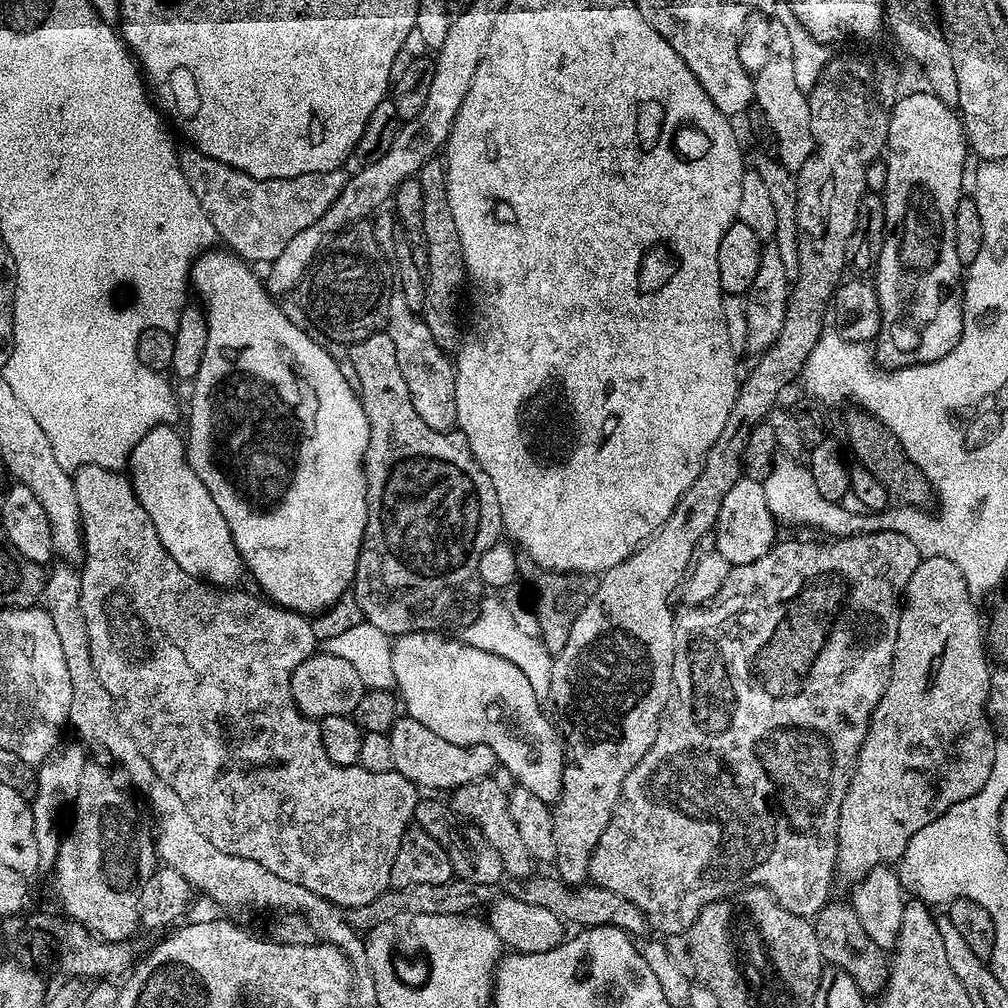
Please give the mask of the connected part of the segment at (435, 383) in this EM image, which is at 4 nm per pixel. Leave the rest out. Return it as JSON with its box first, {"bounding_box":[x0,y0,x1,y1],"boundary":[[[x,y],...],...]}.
{"bounding_box":[388,294,460,432],"boundary":[[[394,294],[388,307],[388,337],[394,342],[398,354],[398,366],[406,378],[406,390],[410,390],[410,402],[418,410],[418,418],[430,426],[430,430],[451,432],[457,427],[460,415],[456,401],[456,370],[449,353],[434,338],[427,321],[419,311],[412,309],[413,301],[404,294]]]}

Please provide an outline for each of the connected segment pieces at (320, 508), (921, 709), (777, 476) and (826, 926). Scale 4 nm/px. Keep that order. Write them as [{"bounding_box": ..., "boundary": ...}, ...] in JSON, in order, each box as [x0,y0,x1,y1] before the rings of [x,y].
[{"bounding_box":[186,250,370,614],"boundary":[[[212,250],[195,257],[190,273],[191,283],[195,287],[197,284],[204,291],[204,300],[208,303],[206,313],[209,337],[206,340],[201,368],[191,385],[192,409],[188,412],[188,432],[186,431],[188,461],[194,474],[202,478],[202,486],[210,490],[210,498],[214,498],[218,510],[222,510],[222,518],[226,518],[226,526],[230,526],[234,546],[244,559],[247,575],[249,577],[252,575],[256,579],[257,586],[261,588],[259,591],[271,603],[288,608],[291,612],[320,614],[345,595],[353,587],[356,579],[356,563],[368,521],[368,487],[364,481],[364,455],[370,438],[368,419],[360,404],[357,389],[352,388],[350,382],[346,382],[346,378],[342,378],[342,370],[338,370],[334,358],[330,358],[330,354],[326,354],[326,350],[322,350],[318,342],[302,334],[302,330],[298,330],[298,326],[294,326],[294,322],[286,318],[279,303],[268,291],[265,281],[261,277],[259,280],[241,257],[228,250],[216,251]]]},{"bounding_box":[834,556,998,882],"boundary":[[[926,556],[920,561],[920,565],[914,570],[914,574],[910,574],[910,582],[908,588],[904,592],[904,598],[902,601],[902,607],[900,610],[900,621],[898,622],[898,638],[896,639],[896,649],[894,650],[894,658],[892,659],[892,673],[888,679],[888,685],[884,688],[882,698],[878,702],[876,709],[872,711],[872,717],[868,719],[868,732],[864,735],[864,741],[860,746],[860,753],[856,755],[856,762],[850,769],[850,775],[852,777],[848,780],[848,785],[844,788],[844,797],[840,800],[840,813],[835,813],[834,816],[834,843],[836,845],[836,869],[837,873],[845,876],[846,879],[856,882],[863,877],[864,873],[872,871],[874,868],[881,866],[891,865],[893,862],[899,861],[900,857],[904,855],[906,846],[908,845],[908,839],[914,834],[918,834],[918,830],[922,830],[922,826],[926,826],[930,822],[934,822],[939,818],[946,809],[950,806],[954,806],[958,802],[962,802],[966,798],[970,798],[974,794],[978,794],[978,790],[982,790],[982,786],[986,786],[986,778],[990,778],[990,770],[994,766],[994,754],[996,753],[996,746],[998,743],[997,733],[994,731],[992,723],[988,720],[988,687],[992,681],[992,672],[988,664],[990,665],[989,657],[986,655],[986,632],[982,627],[982,620],[980,624],[980,616],[972,609],[972,603],[974,603],[974,597],[969,592],[966,586],[966,578],[962,578],[962,574],[958,570],[958,566],[954,566],[954,562],[950,562],[946,558],[941,556]]]},{"bounding_box":[762,455,861,537],"boundary":[[[777,455],[772,463],[772,469],[767,478],[762,481],[766,490],[766,498],[772,505],[772,511],[777,517],[785,516],[788,520],[797,520],[800,524],[805,524],[808,528],[817,528],[820,532],[830,532],[833,537],[851,535],[857,531],[861,513],[851,512],[848,508],[843,508],[843,503],[828,500],[818,490],[818,482],[814,482],[812,472],[799,459]]]},{"bounding_box":[814,903,889,997],"boundary":[[[851,903],[825,904],[824,909],[817,912],[814,917],[814,927],[820,947],[820,958],[825,965],[846,970],[846,974],[850,974],[850,978],[865,997],[879,997],[880,993],[887,989],[889,957],[885,949],[878,947],[870,938],[870,934],[862,930],[862,922],[858,922],[858,914],[853,910]]]}]

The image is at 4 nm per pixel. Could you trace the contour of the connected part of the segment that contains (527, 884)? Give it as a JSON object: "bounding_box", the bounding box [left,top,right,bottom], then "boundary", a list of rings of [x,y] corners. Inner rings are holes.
{"bounding_box":[506,874,647,936],"boundary":[[[534,874],[524,880],[509,881],[509,886],[506,888],[507,895],[530,905],[544,906],[548,910],[558,913],[561,919],[567,923],[574,922],[580,924],[576,926],[582,928],[613,924],[634,936],[639,936],[638,934],[645,929],[647,930],[647,920],[642,912],[638,910],[638,906],[632,902],[627,902],[621,895],[614,894],[613,891],[599,888],[593,884],[574,889],[564,885],[559,877],[550,876]]]}

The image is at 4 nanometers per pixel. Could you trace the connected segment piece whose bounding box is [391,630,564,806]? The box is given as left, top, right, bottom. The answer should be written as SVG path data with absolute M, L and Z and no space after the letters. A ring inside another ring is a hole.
M443 631L434 632L405 632L404 635L395 637L391 641L392 645L392 662L394 668L394 678L396 679L395 691L398 693L399 699L402 701L404 708L411 719L422 722L422 726L426 726L426 730L434 730L434 734L438 734L438 738L446 738L446 742L451 744L485 744L494 750L497 761L508 772L512 772L512 776L516 779L515 783L521 788L530 790L530 794L538 794L538 798L542 798L542 802L546 802L549 806L556 803L556 799L560 796L560 782L564 773L564 743L560 740L560 733L557 732L555 723L550 719L549 713L542 705L541 697L536 695L534 686L530 686L530 678L526 678L526 674L522 672L514 664L506 658L502 658L493 652L487 652L481 648L464 643L463 639L456 638L451 640L451 635L445 634Z

